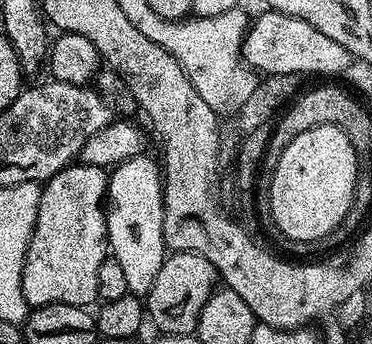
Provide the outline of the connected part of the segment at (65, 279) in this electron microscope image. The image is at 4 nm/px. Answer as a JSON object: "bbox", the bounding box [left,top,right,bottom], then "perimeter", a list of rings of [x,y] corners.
{"bbox":[22,163,110,307],"perimeter":[[[73,163],[48,178],[41,188],[36,225],[32,229],[32,238],[28,240],[28,253],[24,257],[24,270],[22,271],[22,291],[29,306],[66,303],[88,307],[91,306],[91,301],[97,300],[98,267],[102,267],[104,258],[110,253],[106,216],[108,178],[109,174],[103,168]]]}

